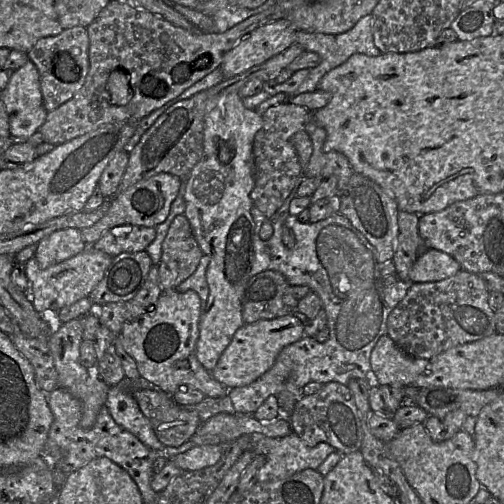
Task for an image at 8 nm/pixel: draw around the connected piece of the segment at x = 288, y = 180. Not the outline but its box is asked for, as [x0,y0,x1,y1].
[250,102,311,216]

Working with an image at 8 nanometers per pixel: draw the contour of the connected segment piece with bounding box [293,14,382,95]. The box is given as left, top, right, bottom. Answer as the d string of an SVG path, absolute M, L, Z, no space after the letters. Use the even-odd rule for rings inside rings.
M369 14L362 17L350 30L341 34L324 34L297 30L294 43L301 45L304 51L317 53L321 58L321 62L311 69L308 76L293 95L317 90L318 83L326 73L346 62L354 54L364 54L367 56L382 54L374 44L372 25L373 17Z

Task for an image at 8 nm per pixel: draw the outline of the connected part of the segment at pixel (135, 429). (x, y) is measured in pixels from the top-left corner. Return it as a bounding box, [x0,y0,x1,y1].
[102,378,166,451]

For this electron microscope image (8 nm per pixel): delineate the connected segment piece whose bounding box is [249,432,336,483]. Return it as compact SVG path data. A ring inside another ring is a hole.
M293 432L281 438L252 438L249 450L266 458L256 474L256 483L287 478L305 469L316 470L329 454L336 451L326 443L308 447Z

